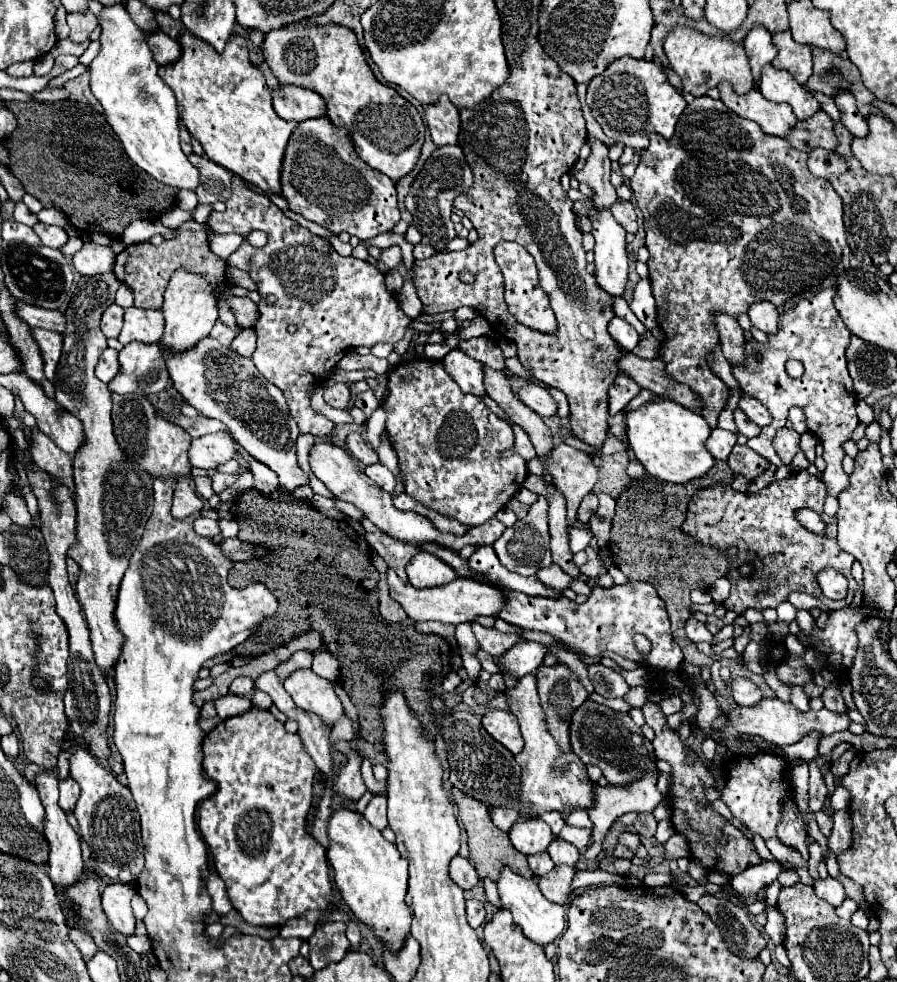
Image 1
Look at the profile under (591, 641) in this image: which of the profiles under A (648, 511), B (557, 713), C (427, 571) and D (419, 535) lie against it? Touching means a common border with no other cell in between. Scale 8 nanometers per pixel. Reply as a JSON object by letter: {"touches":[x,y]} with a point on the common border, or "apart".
{"A":{"touches":[656,592]},"B":"apart","C":{"touches":[440,559]},"D":{"touches":[439,544]}}

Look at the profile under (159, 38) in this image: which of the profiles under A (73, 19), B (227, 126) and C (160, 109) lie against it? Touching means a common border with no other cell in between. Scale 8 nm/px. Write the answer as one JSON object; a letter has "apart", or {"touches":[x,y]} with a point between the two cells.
{"A":"apart","B":{"touches":[175,59]},"C":{"touches":[150,50]}}

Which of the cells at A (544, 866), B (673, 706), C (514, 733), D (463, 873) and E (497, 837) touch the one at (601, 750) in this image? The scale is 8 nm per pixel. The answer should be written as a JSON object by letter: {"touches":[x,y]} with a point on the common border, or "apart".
{"A":"apart","B":"apart","C":"apart","D":"apart","E":"apart"}

